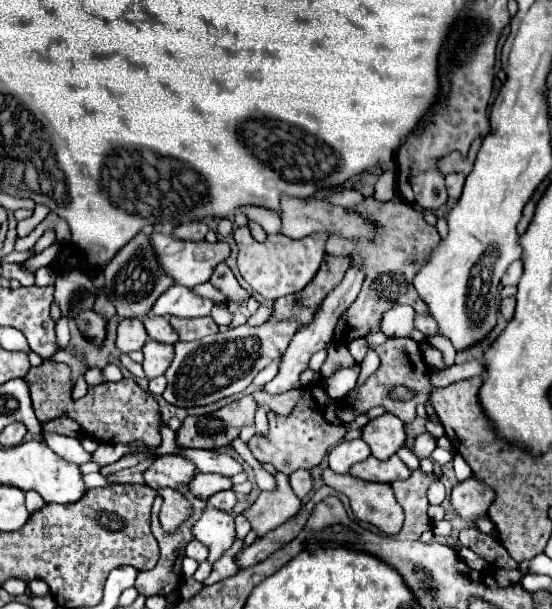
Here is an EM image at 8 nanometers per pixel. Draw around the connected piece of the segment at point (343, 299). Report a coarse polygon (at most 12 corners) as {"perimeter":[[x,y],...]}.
{"perimeter":[[350,267],[312,325],[296,331],[270,395],[300,387],[312,353],[332,343],[334,325],[356,299],[364,273]]}

